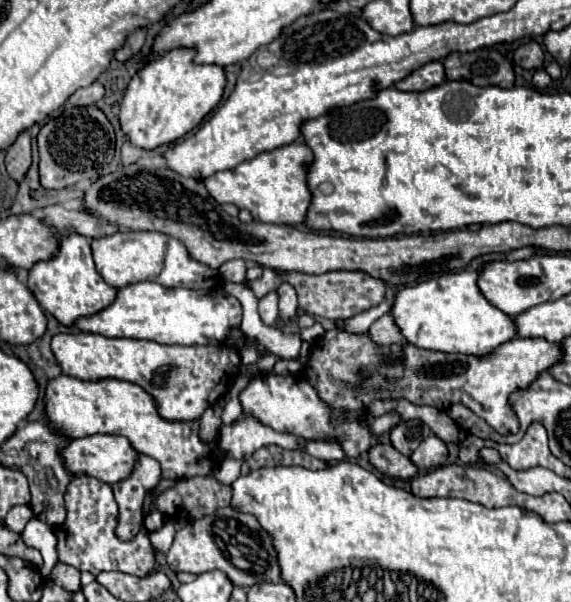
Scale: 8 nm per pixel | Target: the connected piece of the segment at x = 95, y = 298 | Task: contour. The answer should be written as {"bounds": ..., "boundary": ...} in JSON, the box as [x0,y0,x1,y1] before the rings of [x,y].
{"bounds":[28,234,114,328],"boundary":[[[80,234],[60,236],[60,252],[48,262],[38,262],[28,272],[28,288],[38,298],[40,306],[52,314],[62,326],[72,328],[78,316],[90,316],[90,312],[102,312],[110,300],[114,300],[114,288],[106,284],[94,266],[90,242]]]}

